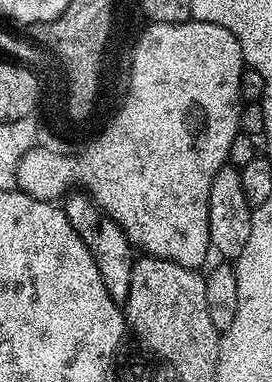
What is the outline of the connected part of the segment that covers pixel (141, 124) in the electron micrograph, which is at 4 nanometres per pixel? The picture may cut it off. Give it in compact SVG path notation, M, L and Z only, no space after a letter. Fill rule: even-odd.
M192 18L175 28L151 28L151 32L147 32L147 36L143 36L143 41L139 43L139 56L135 56L135 75L129 102L123 107L121 119L115 120L114 128L109 129L107 136L99 139L99 144L94 144L91 147L91 152L79 154L79 160L69 160L64 155L55 154L50 146L30 148L25 154L25 158L21 158L21 166L17 166L18 191L29 194L38 200L59 202L72 190L82 190L90 196L91 201L97 207L105 214L109 214L109 218L113 218L113 222L117 222L117 226L121 226L121 230L125 230L129 242L140 253L165 258L169 262L177 262L186 268L202 269L204 267L202 264L207 260L207 252L212 251L211 239L209 238L209 186L213 186L213 174L217 174L217 170L221 170L228 163L229 146L240 131L241 97L239 87L244 67L243 51L237 38L233 38L233 34L229 34L229 30L225 30L213 22L201 22Z

